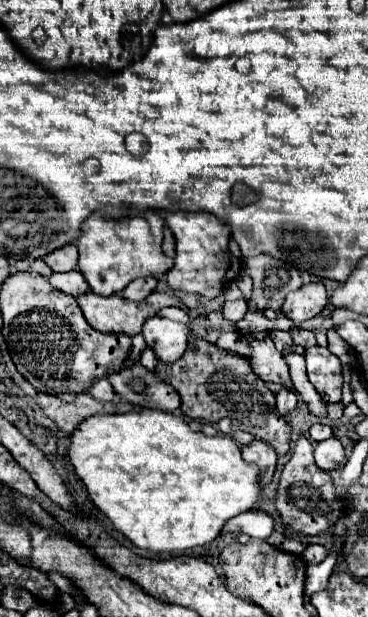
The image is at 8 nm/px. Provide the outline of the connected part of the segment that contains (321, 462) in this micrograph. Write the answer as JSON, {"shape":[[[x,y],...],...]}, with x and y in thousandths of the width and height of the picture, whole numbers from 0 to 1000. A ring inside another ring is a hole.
{"shape":[[[899,708],[899,712],[856,718],[856,750],[878,763],[916,760],[932,754],[932,747],[938,747],[938,728],[932,728],[921,712]]]}

